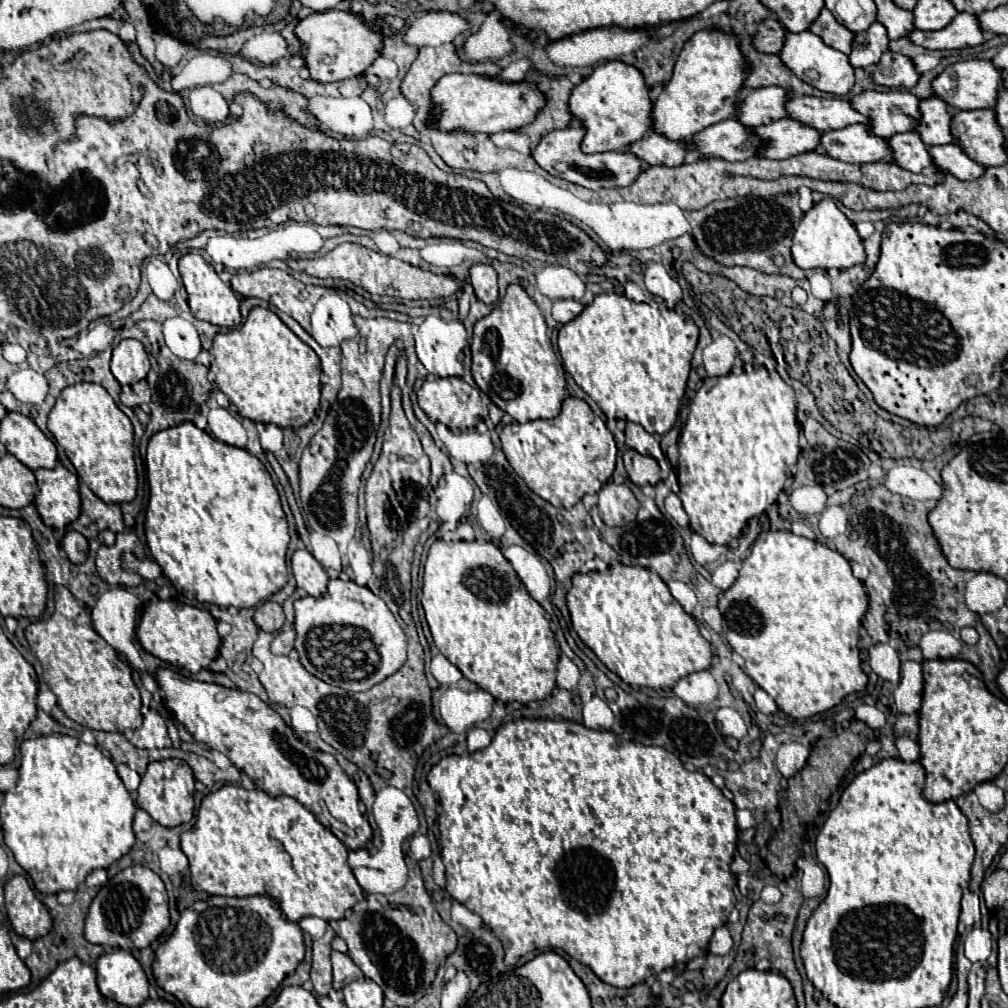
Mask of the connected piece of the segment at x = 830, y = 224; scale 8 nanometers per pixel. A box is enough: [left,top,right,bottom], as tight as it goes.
[791,198,865,270]

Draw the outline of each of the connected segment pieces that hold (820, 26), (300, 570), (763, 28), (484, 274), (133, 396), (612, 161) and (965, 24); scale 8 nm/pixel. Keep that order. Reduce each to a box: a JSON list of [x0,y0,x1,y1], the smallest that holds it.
[[809,8,853,54],[291,550,327,598],[753,16,785,54],[469,264,499,304],[120,379,152,407],[531,126,639,190],[907,12,983,50]]

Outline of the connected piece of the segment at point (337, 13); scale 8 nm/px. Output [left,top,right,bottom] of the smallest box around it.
[295,10,381,82]

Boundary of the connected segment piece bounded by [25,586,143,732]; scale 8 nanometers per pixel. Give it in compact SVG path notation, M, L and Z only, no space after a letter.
M65 586L55 588L53 616L29 624L25 638L39 658L47 686L57 696L57 704L67 718L103 732L125 732L141 726L141 696L133 682L131 666L93 630L89 612Z

